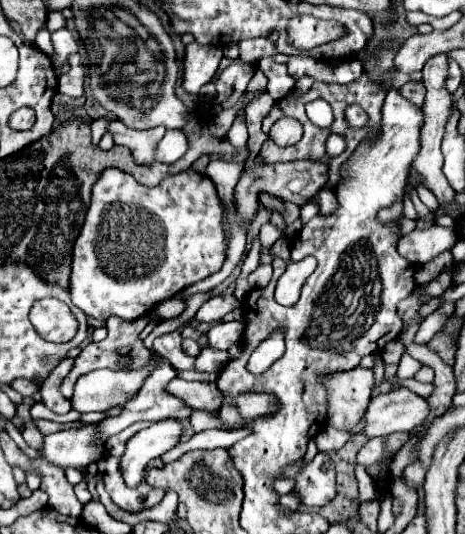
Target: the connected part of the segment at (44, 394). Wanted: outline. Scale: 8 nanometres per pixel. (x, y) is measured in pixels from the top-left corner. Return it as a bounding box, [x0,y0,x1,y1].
[41,357,73,415]

